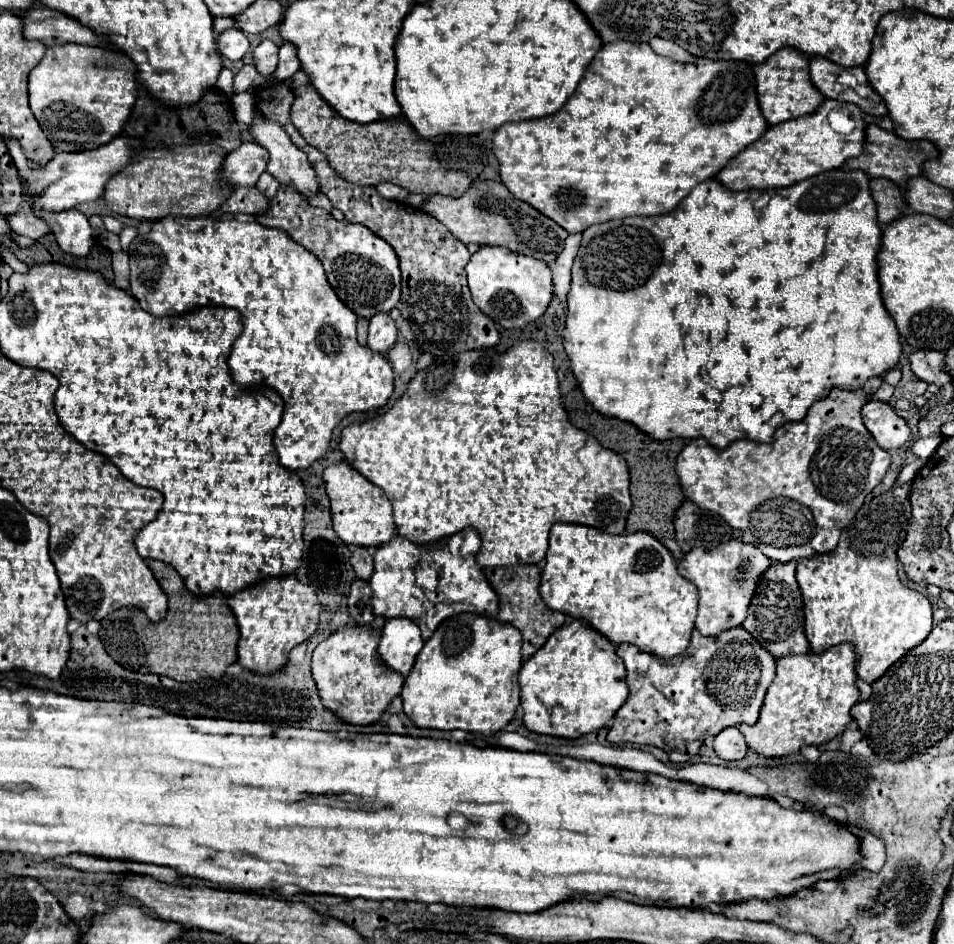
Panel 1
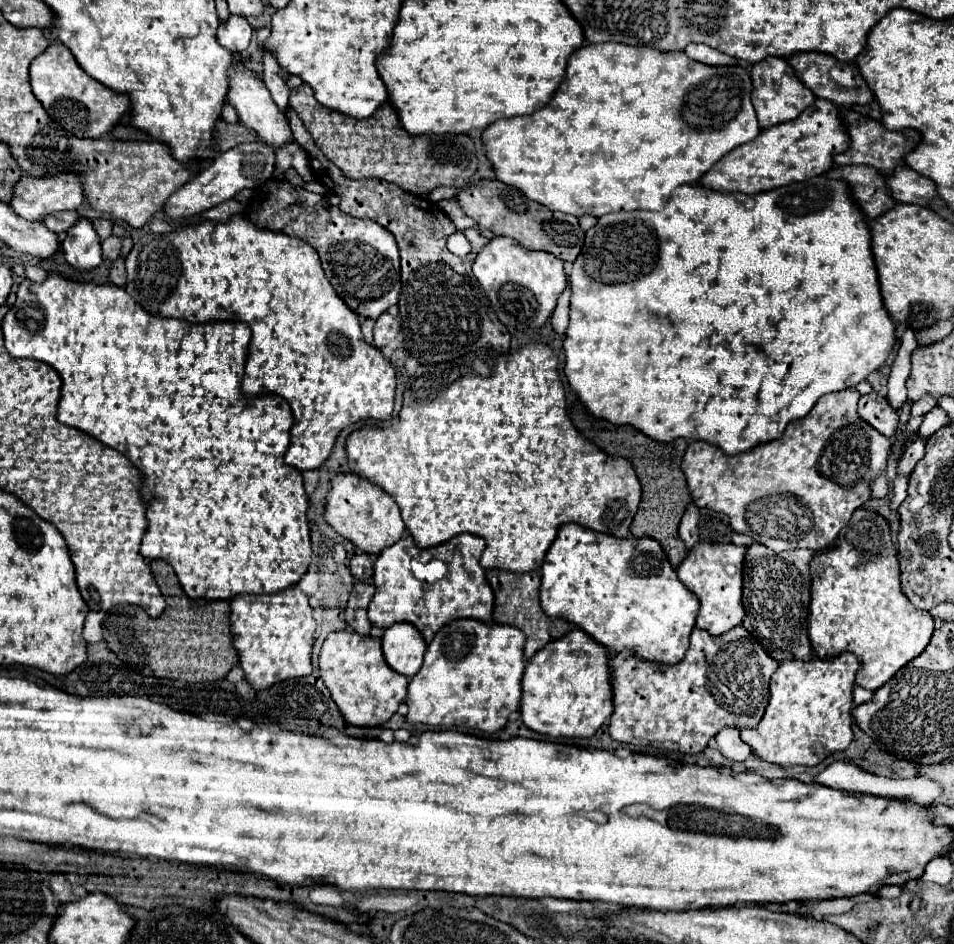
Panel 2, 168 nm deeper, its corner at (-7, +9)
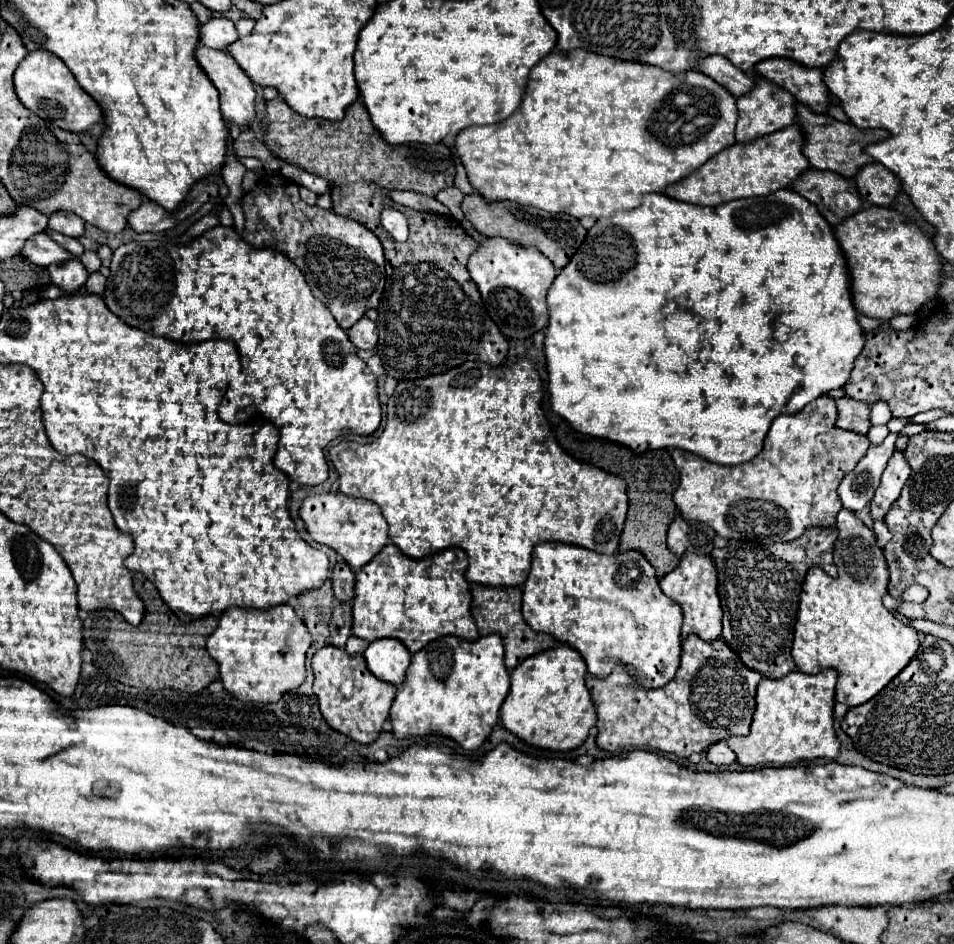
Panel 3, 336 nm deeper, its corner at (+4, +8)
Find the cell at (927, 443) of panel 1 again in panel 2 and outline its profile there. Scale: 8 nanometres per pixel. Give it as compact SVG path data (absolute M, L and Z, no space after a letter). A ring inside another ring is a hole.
M915 439L907 449L905 449L905 453L903 453L903 457L899 459L899 463L897 463L897 475L905 475L905 477L909 477L909 473L913 471L913 467L917 465L917 461L925 455L925 441L927 439Z

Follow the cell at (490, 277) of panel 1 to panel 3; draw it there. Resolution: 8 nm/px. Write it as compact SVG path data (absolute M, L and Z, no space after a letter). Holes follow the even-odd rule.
M484 238L468 260L468 272L480 290L486 312L504 336L524 340L548 326L546 294L556 278L556 268L542 252L506 238Z

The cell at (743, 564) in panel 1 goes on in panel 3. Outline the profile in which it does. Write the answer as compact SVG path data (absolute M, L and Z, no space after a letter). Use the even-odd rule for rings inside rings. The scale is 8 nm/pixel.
M690 552L684 554L680 558L680 564L660 580L662 592L668 594L668 598L672 598L674 602L678 602L684 612L682 638L686 638L688 634L698 634L706 642L720 638L722 604L720 604L720 596L718 596L716 580L718 580L718 572L716 572L712 556L700 556L700 554L690 554Z

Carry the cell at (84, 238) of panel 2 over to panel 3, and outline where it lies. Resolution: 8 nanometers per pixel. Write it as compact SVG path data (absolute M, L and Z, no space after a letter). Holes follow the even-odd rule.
M72 256L70 260L62 262L62 264L52 264L48 268L50 278L56 286L60 286L64 292L74 292L78 290L86 280L88 280L88 272L84 268L84 264L80 262L80 258Z

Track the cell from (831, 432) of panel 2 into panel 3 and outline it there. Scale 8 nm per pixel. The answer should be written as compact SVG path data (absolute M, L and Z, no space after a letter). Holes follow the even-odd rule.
M820 396L812 404L804 406L798 414L776 418L768 430L762 452L740 466L712 464L702 456L676 448L672 452L672 460L680 472L680 484L674 492L674 502L680 514L690 520L706 522L722 538L752 540L756 544L790 542L800 538L804 530L812 526L836 526L836 514L842 510L836 490L842 478L856 468L858 460L870 446L866 436L838 428L836 420L836 400L832 396Z

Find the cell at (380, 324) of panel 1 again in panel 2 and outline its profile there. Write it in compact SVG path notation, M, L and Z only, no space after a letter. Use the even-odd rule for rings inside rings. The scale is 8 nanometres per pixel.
M383 313L383 315L375 321L375 329L373 329L375 341L373 341L373 345L379 347L379 349L385 347L387 343L391 343L391 341L397 337L399 329L401 329L399 321L397 321L395 317L391 317L389 313Z

